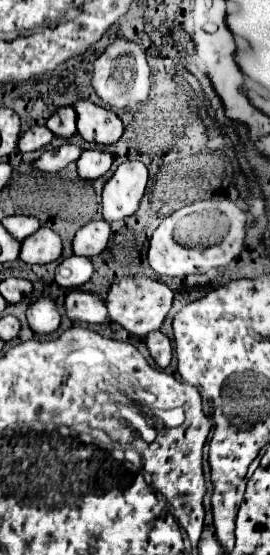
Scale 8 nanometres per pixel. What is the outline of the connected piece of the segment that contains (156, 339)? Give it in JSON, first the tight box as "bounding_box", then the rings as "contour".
{"bounding_box":[146,332,172,368],"contour":[[[152,332],[146,336],[146,346],[150,350],[150,356],[160,368],[166,368],[172,360],[172,342],[162,332]]]}

